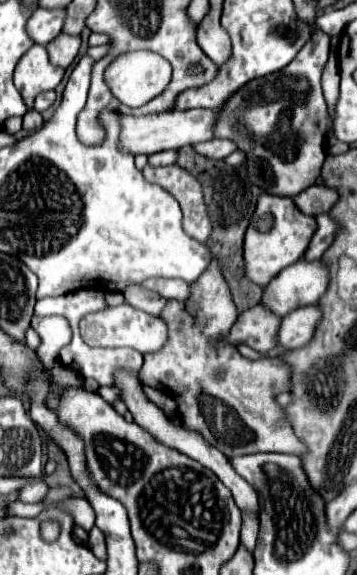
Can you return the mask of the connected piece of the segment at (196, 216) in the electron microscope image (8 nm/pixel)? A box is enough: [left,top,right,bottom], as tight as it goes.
[143,163,213,243]

